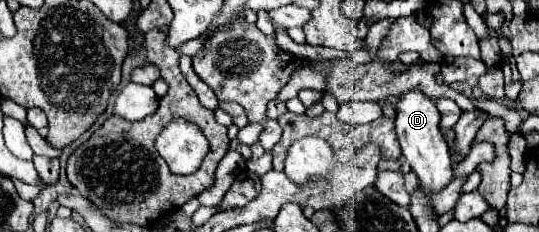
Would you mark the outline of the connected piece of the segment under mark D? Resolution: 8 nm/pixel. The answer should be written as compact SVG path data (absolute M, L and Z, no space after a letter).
M410 89L398 97L394 127L402 155L410 163L412 171L418 175L422 187L432 189L432 193L438 193L442 187L446 187L452 181L452 159L448 153L448 143L438 123L440 123L440 113L436 109L436 103L420 89Z

